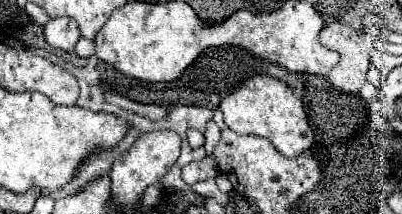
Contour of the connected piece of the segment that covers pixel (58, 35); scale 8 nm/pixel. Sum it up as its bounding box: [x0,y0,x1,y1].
[44,16,80,52]

